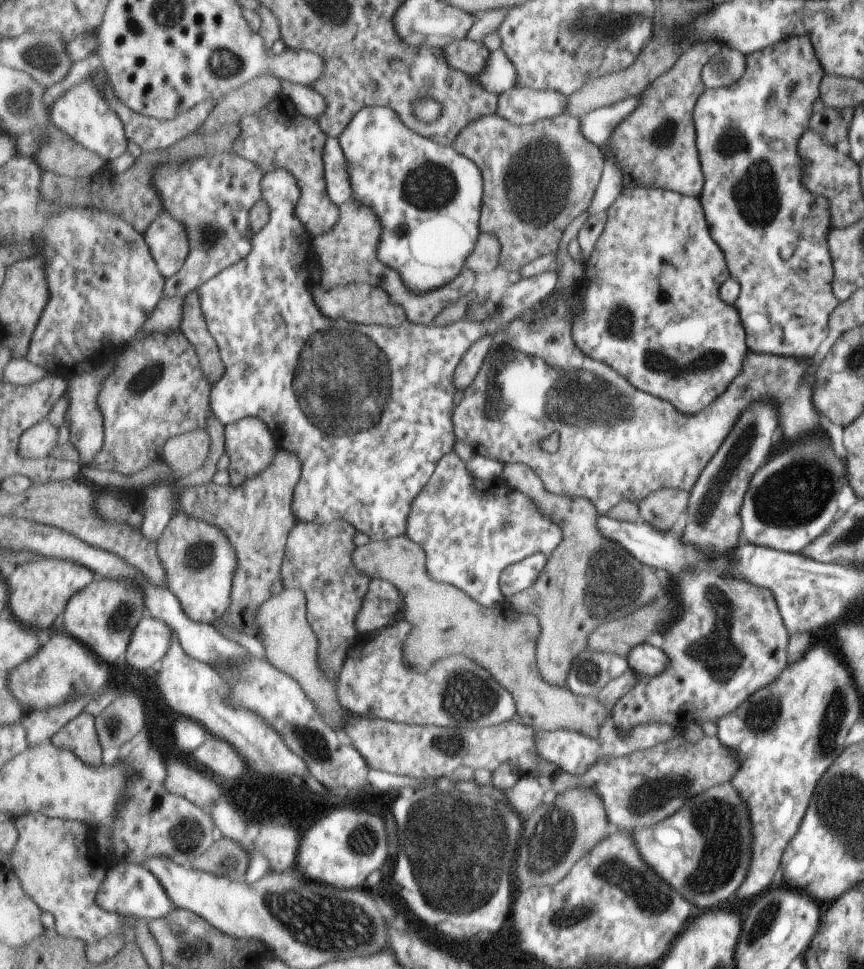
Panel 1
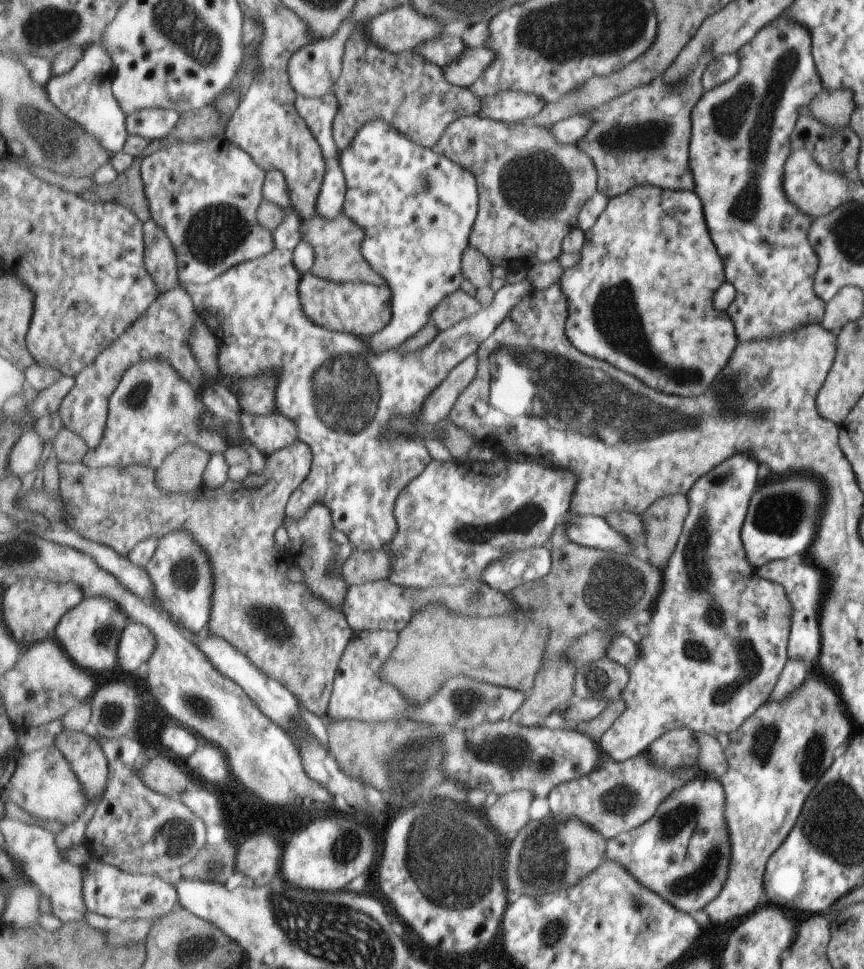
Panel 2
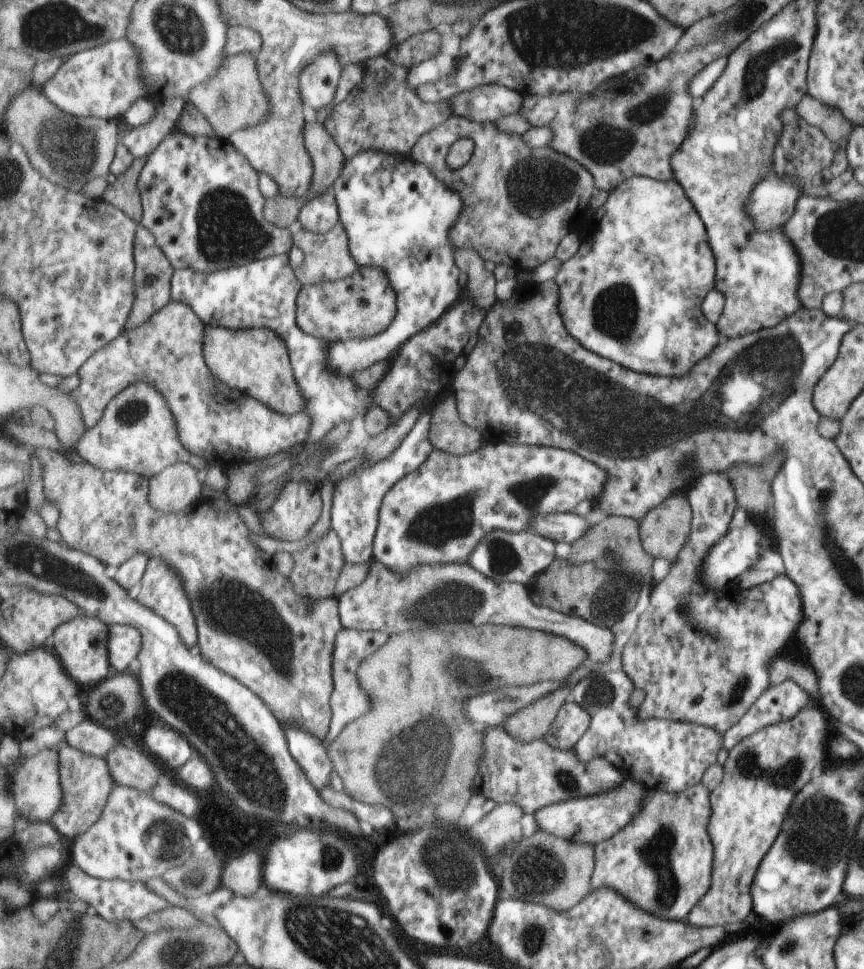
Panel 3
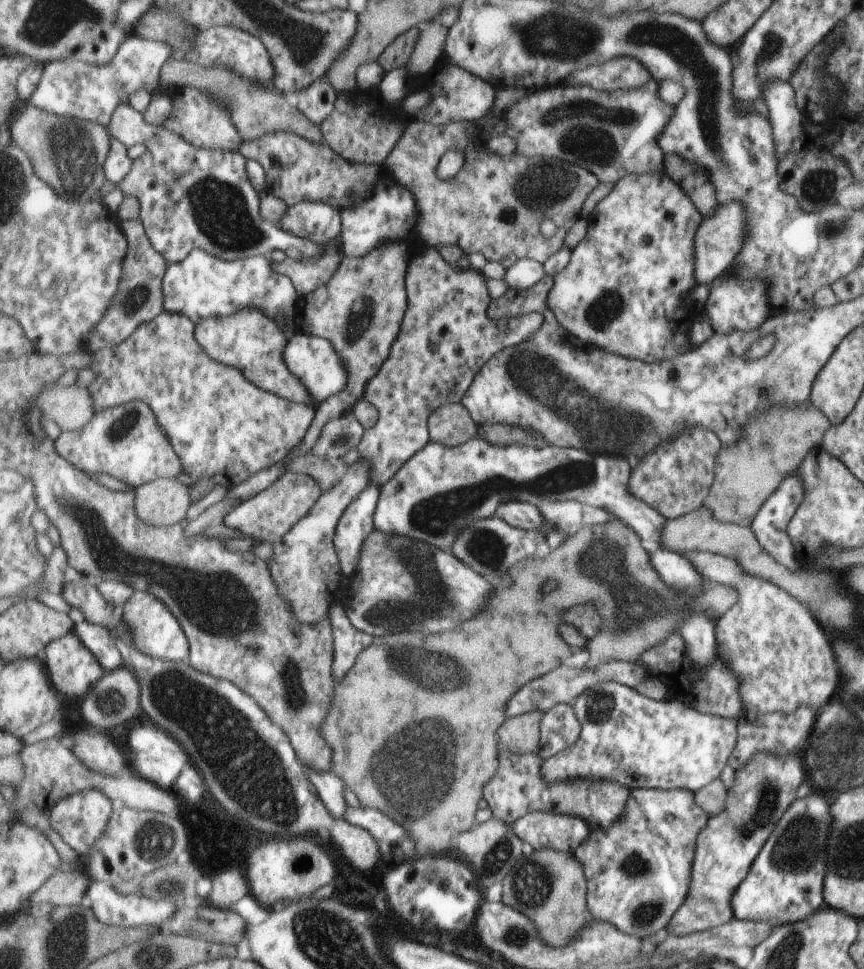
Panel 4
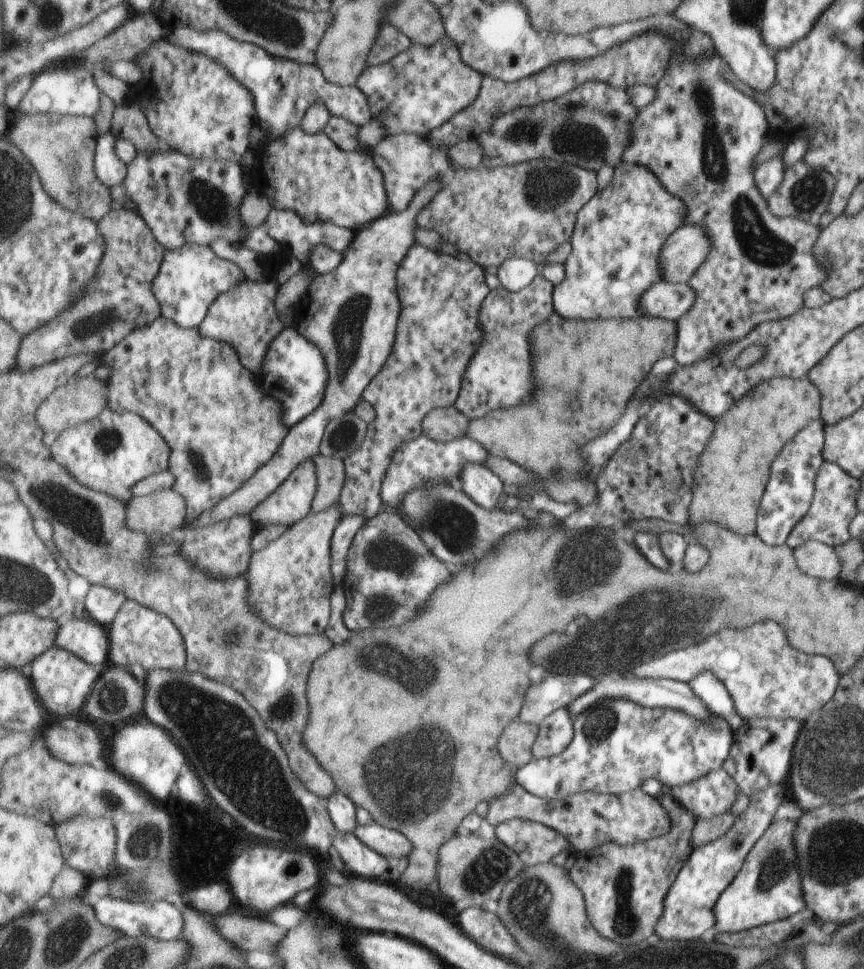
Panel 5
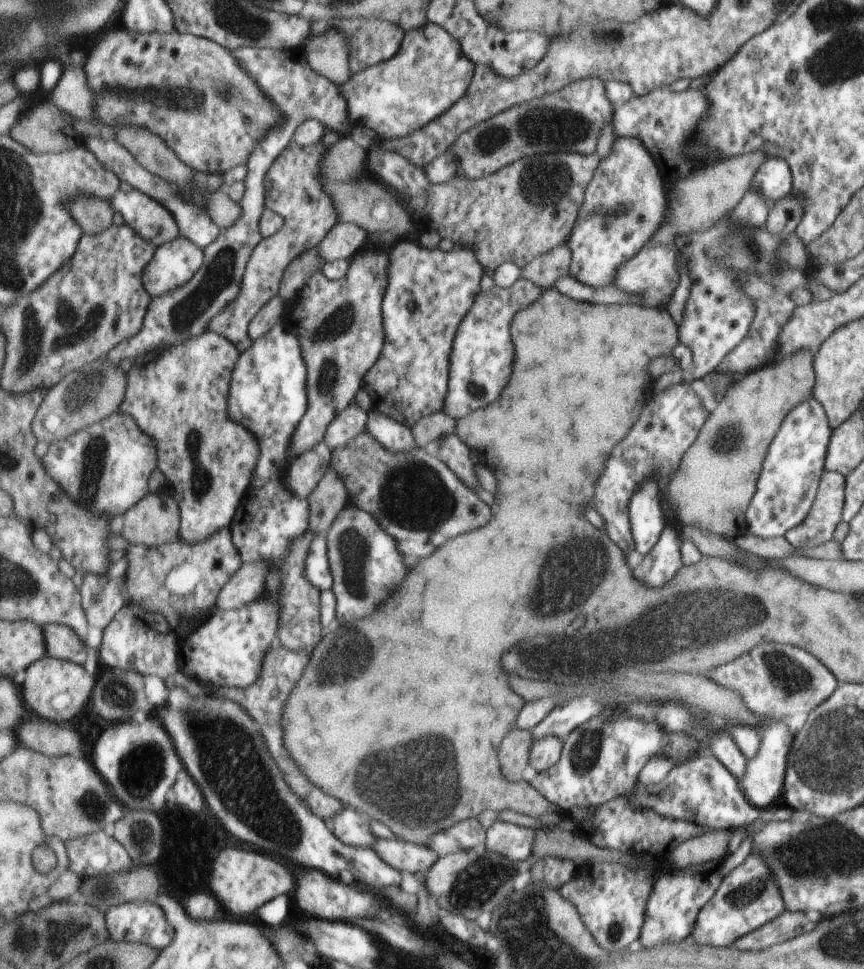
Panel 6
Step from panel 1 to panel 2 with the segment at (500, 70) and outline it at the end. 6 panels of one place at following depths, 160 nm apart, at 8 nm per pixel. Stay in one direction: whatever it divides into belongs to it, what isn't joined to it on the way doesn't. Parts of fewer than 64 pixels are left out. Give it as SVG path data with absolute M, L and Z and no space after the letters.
M467 47L462 57L442 68L445 79L450 84L470 88L492 64L495 54L484 47Z

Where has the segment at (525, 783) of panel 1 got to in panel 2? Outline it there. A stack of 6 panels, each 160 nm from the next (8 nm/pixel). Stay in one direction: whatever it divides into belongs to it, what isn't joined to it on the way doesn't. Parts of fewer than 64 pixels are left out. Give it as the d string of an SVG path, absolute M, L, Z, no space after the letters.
M515 791L502 795L485 813L485 818L499 836L513 842L519 830L523 830L529 824L527 816L534 798L531 791Z

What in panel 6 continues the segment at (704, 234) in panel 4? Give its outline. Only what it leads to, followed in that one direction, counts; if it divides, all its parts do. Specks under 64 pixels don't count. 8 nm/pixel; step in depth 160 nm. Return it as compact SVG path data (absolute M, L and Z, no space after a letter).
M645 244L643 250L639 250L639 254L631 262L627 262L627 264L623 264L623 268L619 268L613 285L629 292L629 294L639 294L643 307L666 306L679 282L679 274L676 268L677 252L677 247L673 245Z

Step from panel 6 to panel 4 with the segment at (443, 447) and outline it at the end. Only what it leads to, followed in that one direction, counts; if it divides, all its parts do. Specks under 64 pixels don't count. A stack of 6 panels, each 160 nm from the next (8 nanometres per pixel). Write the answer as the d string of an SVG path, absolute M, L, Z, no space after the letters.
M516 500L501 503L495 516L506 520L507 524L514 525L518 529L536 529L549 523L537 506L530 502Z

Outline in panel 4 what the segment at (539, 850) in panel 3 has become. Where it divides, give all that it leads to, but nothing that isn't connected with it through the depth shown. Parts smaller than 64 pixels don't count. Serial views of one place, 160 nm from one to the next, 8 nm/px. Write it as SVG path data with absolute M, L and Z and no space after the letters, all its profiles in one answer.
M541 849L513 866L504 878L505 894L502 894L501 902L533 920L539 936L550 947L565 948L585 927L592 926L587 881L584 866L574 853Z

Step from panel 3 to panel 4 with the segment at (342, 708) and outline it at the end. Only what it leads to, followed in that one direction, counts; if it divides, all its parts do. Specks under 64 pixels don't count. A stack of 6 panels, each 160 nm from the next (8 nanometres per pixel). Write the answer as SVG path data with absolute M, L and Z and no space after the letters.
M341 600L335 602L329 616L334 632L334 678L339 682L345 678L355 658L373 642L373 635L354 627Z

